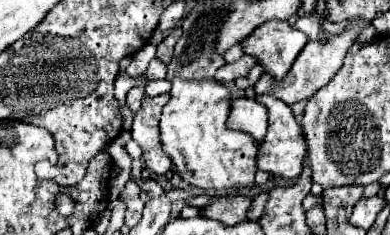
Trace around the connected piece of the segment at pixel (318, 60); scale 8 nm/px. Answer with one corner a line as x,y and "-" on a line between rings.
352,19
352,27
348,31
344,31
342,35
328,35
328,41
326,43
320,43
320,41
308,41
306,47
302,49
302,53
296,57
288,77
284,77
282,81
274,81
270,79
270,75
262,75
258,79
258,83
254,85
254,91
256,95
262,95
262,93
268,93
268,95
274,95
278,99
284,99
286,105
292,105
296,101
306,101
310,99
320,87
324,87
332,77
334,73
338,73
342,61
344,61
344,55
348,53
348,49
354,45
354,39
356,35
368,25
368,21
364,19

